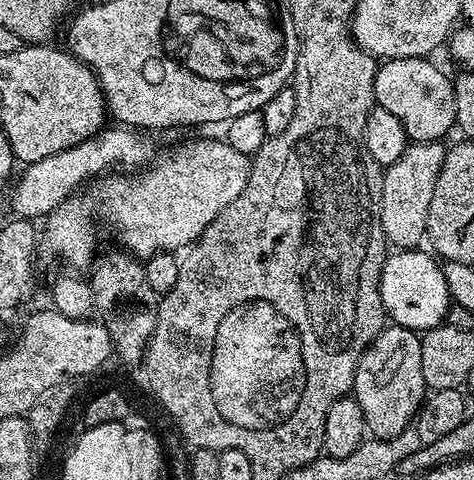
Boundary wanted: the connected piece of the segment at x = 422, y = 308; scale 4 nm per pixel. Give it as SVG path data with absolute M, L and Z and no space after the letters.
M402 248L387 257L382 269L380 292L389 321L415 332L425 332L443 325L452 305L439 259L433 253L425 254L422 248Z

